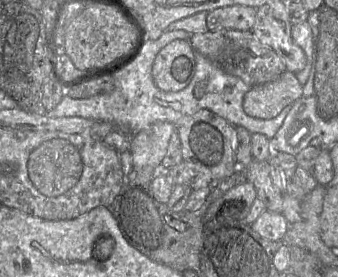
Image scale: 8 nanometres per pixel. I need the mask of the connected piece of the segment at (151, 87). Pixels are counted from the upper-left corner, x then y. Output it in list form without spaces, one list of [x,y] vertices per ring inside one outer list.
[[[184,30],[165,31],[157,39],[147,39],[139,55],[114,77],[114,89],[87,99],[73,99],[66,94],[51,111],[40,109],[34,113],[45,113],[50,117],[81,117],[89,120],[101,120],[113,123],[117,130],[134,135],[154,123],[170,122],[177,124],[183,117],[201,109],[208,109],[227,120],[233,126],[242,126],[251,134],[260,133],[268,139],[275,136],[292,105],[286,106],[272,119],[258,119],[248,116],[243,110],[243,99],[251,86],[239,77],[230,75],[216,67],[208,58],[195,52],[196,72],[187,87],[178,92],[164,92],[154,83],[152,67],[156,55],[162,48],[174,40],[189,40],[190,34]]]

